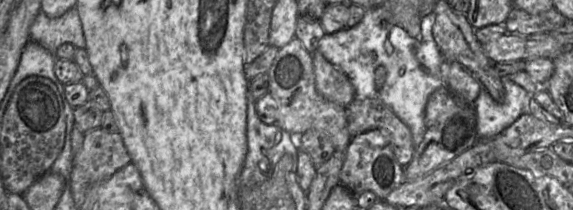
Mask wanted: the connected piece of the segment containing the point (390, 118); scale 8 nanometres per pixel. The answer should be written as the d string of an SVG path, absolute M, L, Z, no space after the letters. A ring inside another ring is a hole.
M355 98L346 107L348 130L352 137L379 129L390 137L397 161L406 167L413 158L415 146L409 127L381 100Z

